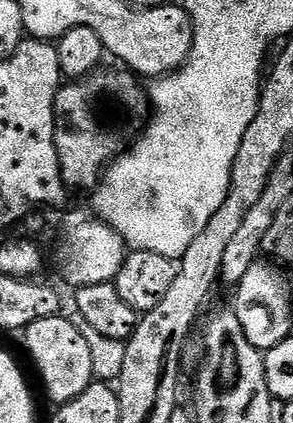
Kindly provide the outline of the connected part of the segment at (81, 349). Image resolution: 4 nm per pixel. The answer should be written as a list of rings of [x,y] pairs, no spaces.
[[[55,314],[43,321],[35,321],[23,332],[25,347],[29,350],[38,373],[41,374],[41,383],[45,386],[53,405],[75,401],[75,397],[79,397],[83,389],[87,389],[95,382],[90,336],[76,322],[73,324],[71,320],[61,318],[60,314]]]

